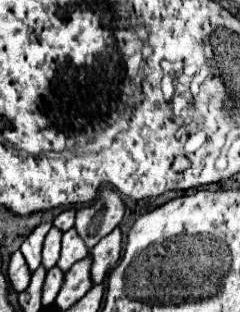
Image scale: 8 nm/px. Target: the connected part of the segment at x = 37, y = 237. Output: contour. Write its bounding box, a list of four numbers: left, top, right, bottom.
[20,223,52,271]

